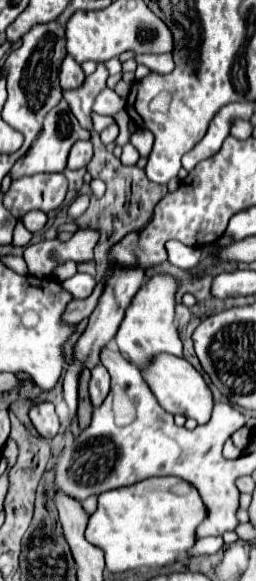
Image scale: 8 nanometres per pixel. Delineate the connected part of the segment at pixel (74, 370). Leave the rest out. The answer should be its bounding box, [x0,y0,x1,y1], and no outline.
[64,266,144,428]

